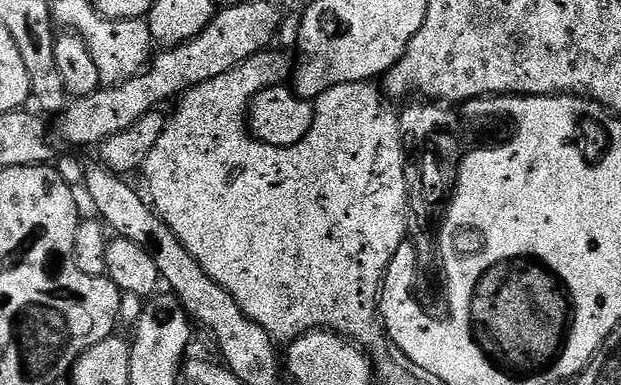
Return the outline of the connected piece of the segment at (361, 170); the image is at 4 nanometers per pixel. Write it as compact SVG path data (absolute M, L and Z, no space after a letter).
M270 48L248 58L243 64L222 76L214 80L206 80L195 86L193 90L186 91L175 103L176 115L167 119L158 144L154 144L150 156L142 167L142 175L144 174L145 180L148 181L147 197L150 199L152 209L172 229L174 236L178 236L178 240L194 256L194 260L198 260L198 264L202 264L204 271L215 282L222 284L222 288L226 288L226 292L230 292L234 300L238 300L242 312L246 312L246 316L254 319L273 340L287 344L295 338L302 337L303 334L310 333L311 330L326 329L364 348L373 346L376 350L389 349L390 342L378 313L380 288L384 285L390 260L394 260L394 252L398 252L398 248L405 245L407 238L404 237L408 234L408 226L410 234L409 167L404 166L406 139L400 133L398 112L393 108L395 105L375 83L355 82L350 85L335 85L313 101L314 124L311 125L307 136L296 146L278 148L265 142L258 142L246 129L246 115L252 100L266 87L287 83L291 79L293 69L294 62L290 54L288 56L276 51L276 48Z

